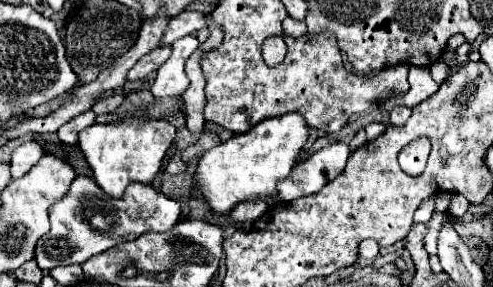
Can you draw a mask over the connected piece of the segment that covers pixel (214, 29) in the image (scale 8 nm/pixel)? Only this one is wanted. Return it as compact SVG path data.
M211 22L209 24L209 30L211 30L211 36L207 38L207 42L205 44L201 44L201 52L203 50L209 50L209 48L215 48L215 46L219 46L221 44L221 28L215 24L215 22Z

